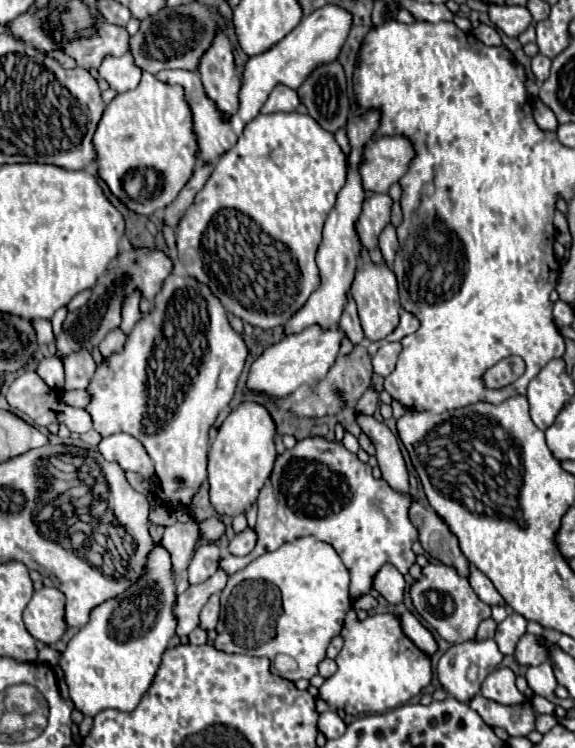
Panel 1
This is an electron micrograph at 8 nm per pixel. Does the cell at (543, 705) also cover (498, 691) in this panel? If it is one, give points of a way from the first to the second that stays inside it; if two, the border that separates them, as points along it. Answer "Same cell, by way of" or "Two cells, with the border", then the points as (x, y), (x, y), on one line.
Two cells, with the border (481, 695), (484, 696), (484, 698), (487, 698), (488, 700), (494, 700), (494, 702), (499, 702), (503, 705), (521, 705), (527, 700)

